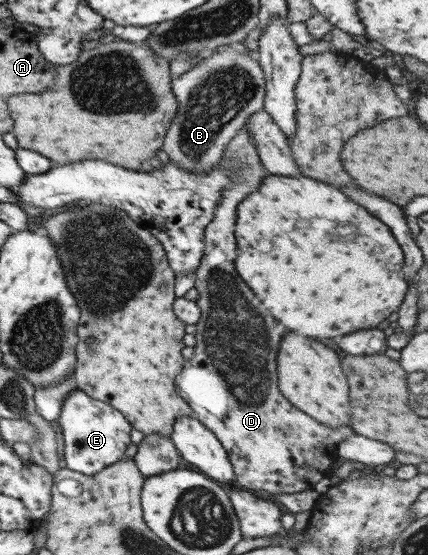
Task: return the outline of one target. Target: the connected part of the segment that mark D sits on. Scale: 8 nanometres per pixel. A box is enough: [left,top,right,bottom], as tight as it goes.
[175,126,355,500]

